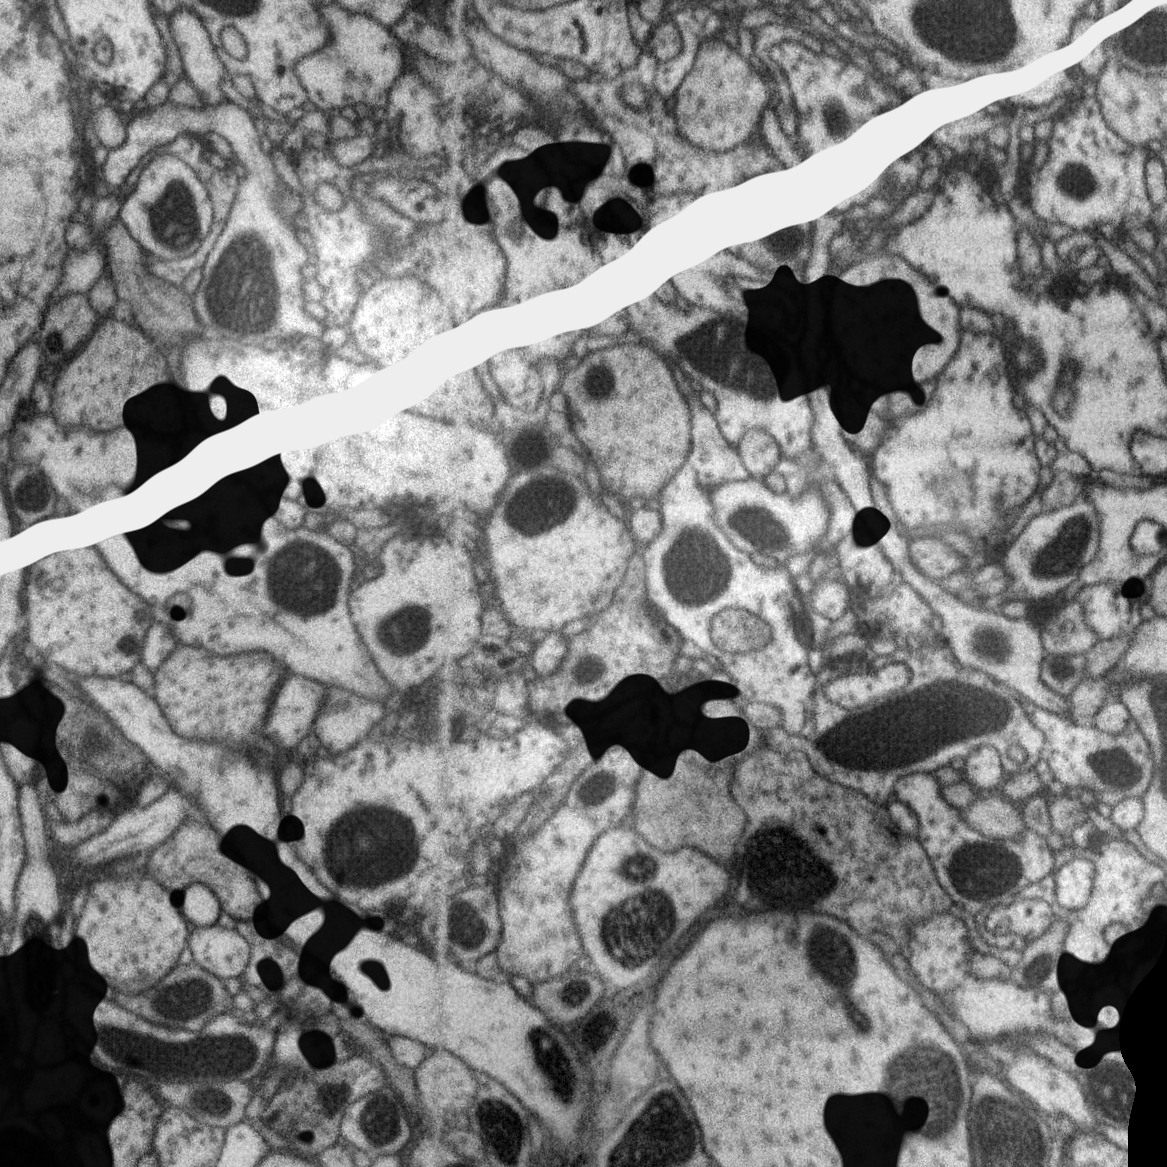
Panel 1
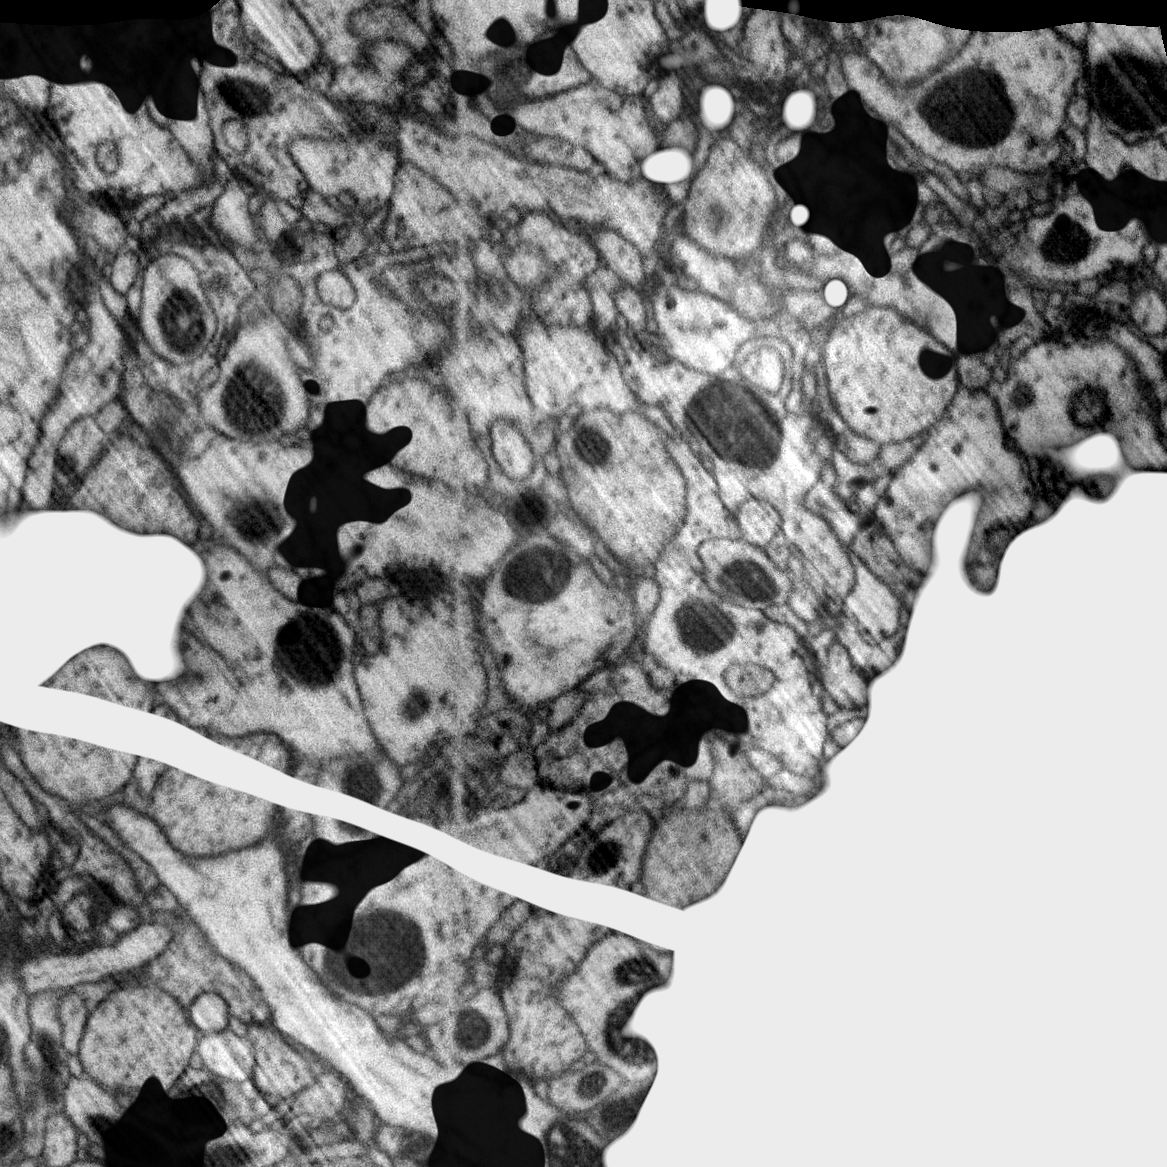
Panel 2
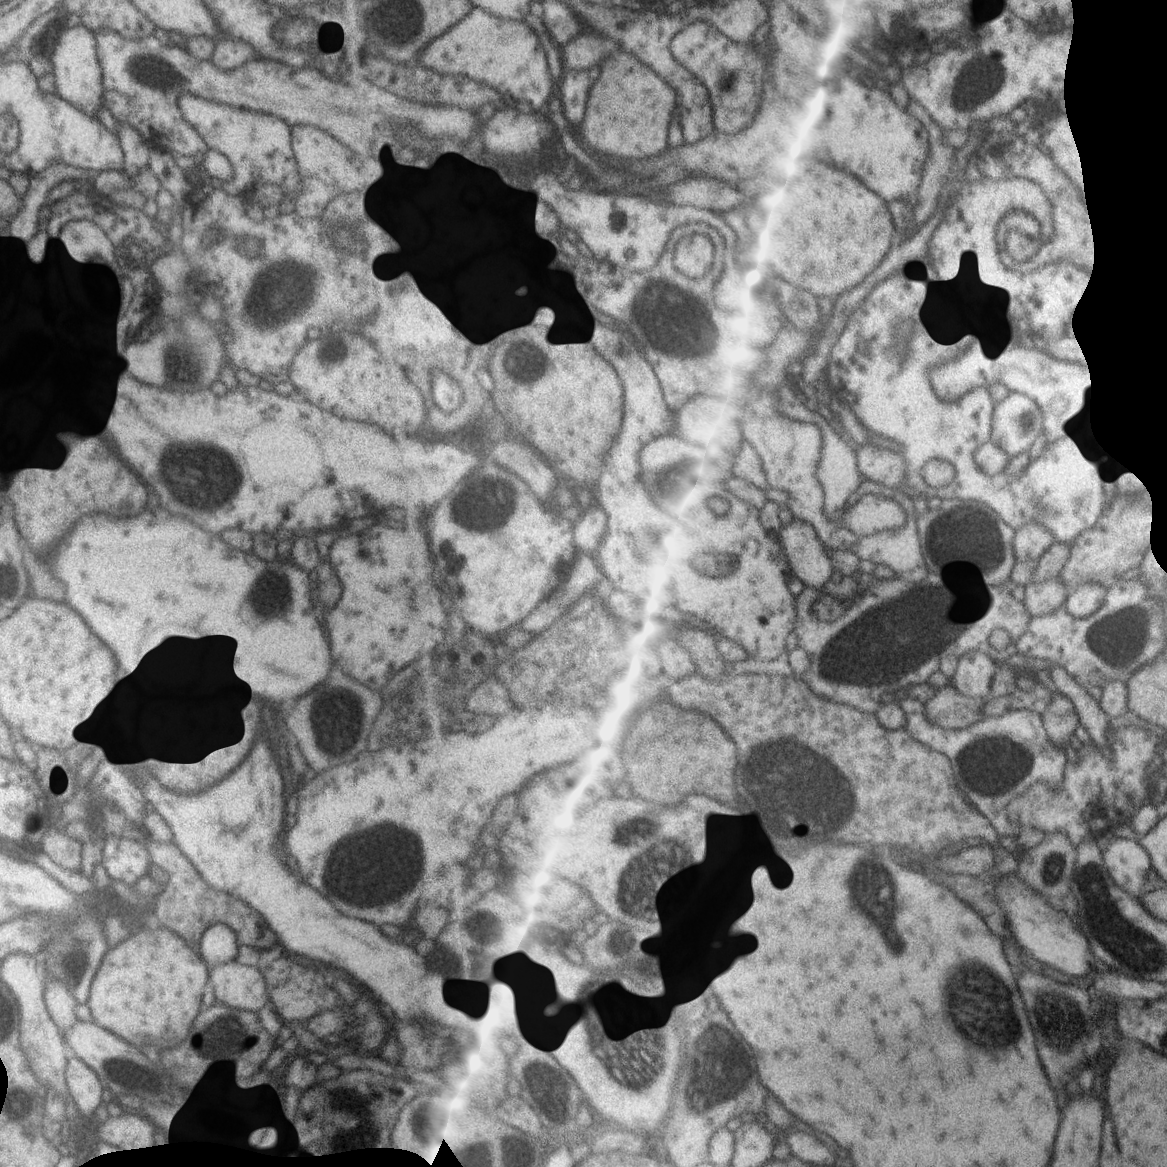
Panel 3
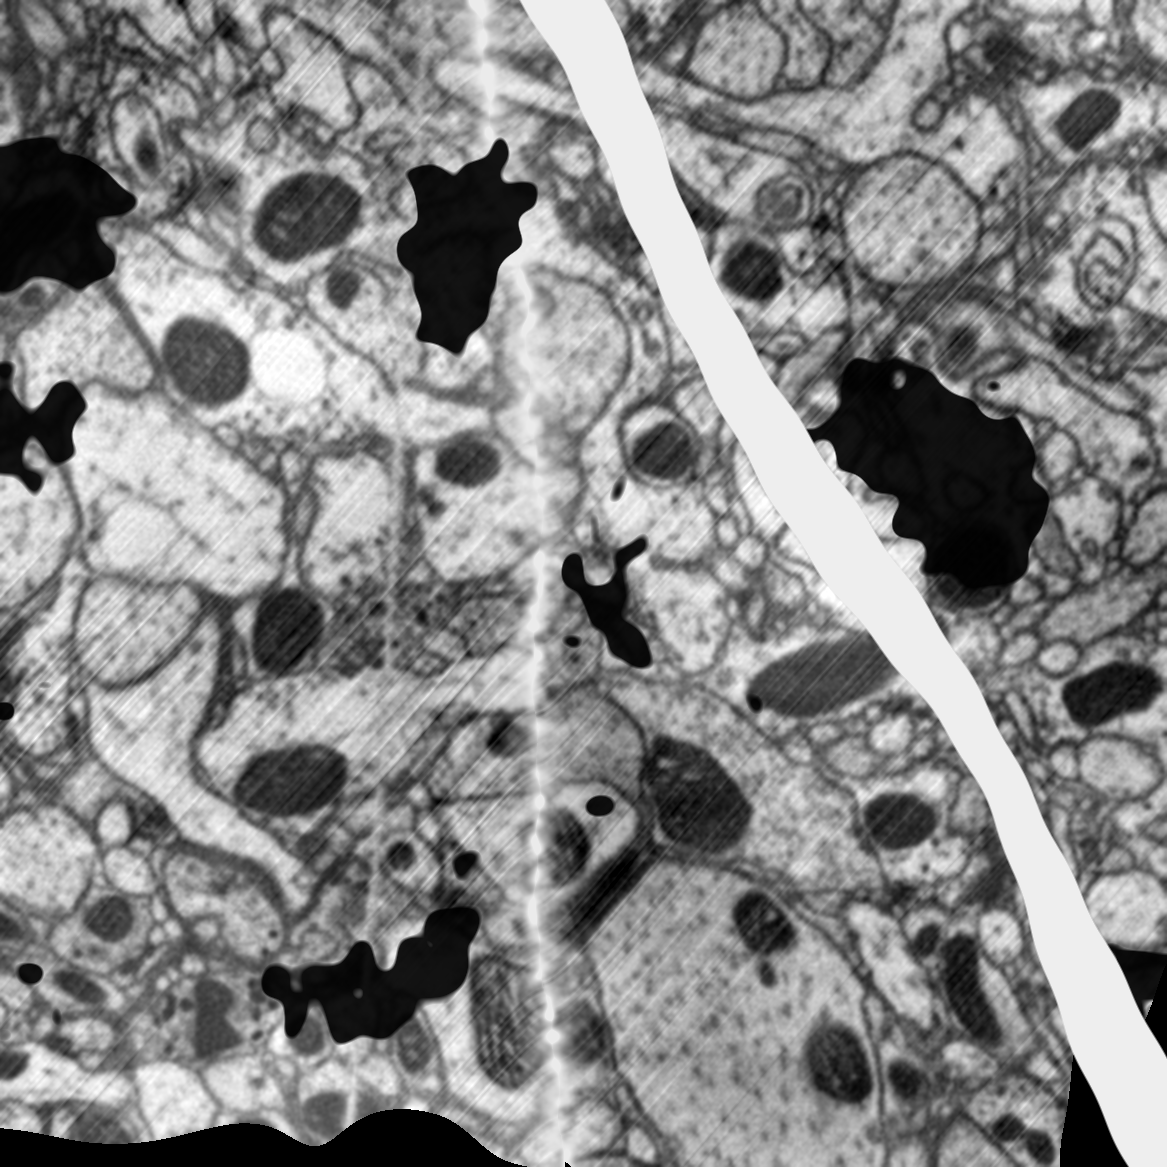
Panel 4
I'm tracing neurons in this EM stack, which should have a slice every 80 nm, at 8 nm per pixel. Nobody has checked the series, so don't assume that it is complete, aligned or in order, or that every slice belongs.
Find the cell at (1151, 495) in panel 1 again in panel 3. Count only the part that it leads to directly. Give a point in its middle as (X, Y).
(1065, 390)

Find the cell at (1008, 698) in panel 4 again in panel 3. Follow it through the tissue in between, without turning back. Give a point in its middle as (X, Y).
(1093, 717)

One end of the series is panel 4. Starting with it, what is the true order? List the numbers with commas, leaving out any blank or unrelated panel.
4, 3, 2, 1

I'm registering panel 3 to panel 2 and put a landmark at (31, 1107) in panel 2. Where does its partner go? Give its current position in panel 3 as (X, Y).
(52, 1064)

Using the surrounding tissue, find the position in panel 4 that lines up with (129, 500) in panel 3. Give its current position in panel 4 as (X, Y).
(138, 369)

